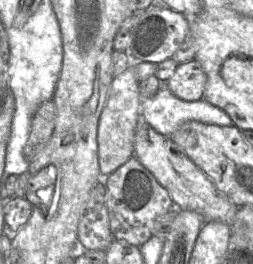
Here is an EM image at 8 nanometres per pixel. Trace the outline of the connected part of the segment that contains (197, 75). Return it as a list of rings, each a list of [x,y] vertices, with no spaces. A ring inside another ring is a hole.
[[[193,59],[178,64],[173,76],[164,84],[179,99],[197,101],[203,98],[206,82],[201,64]]]

